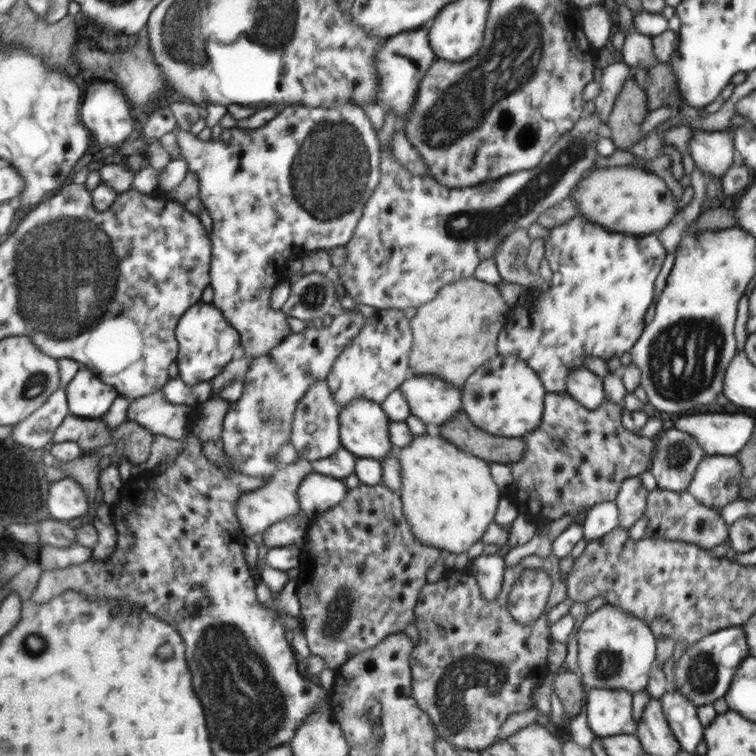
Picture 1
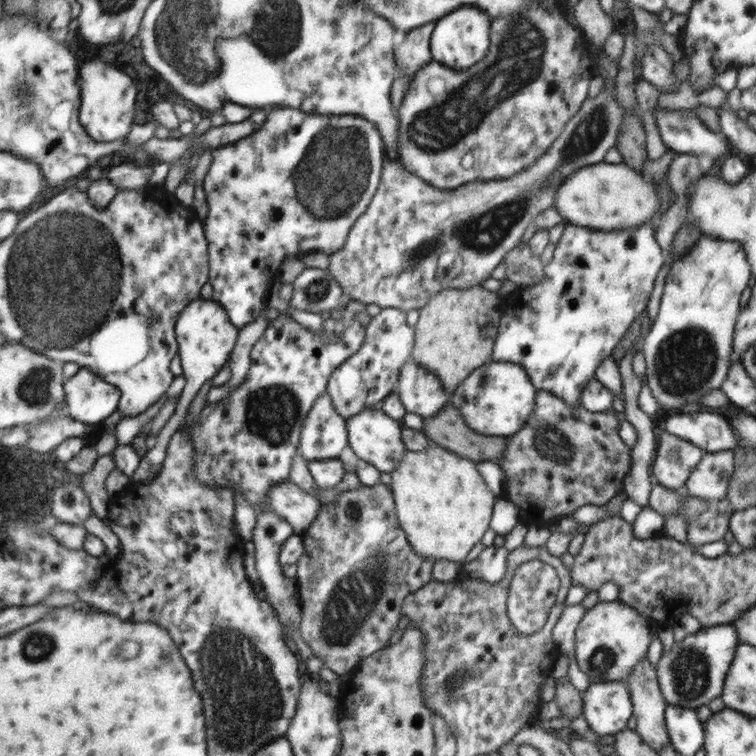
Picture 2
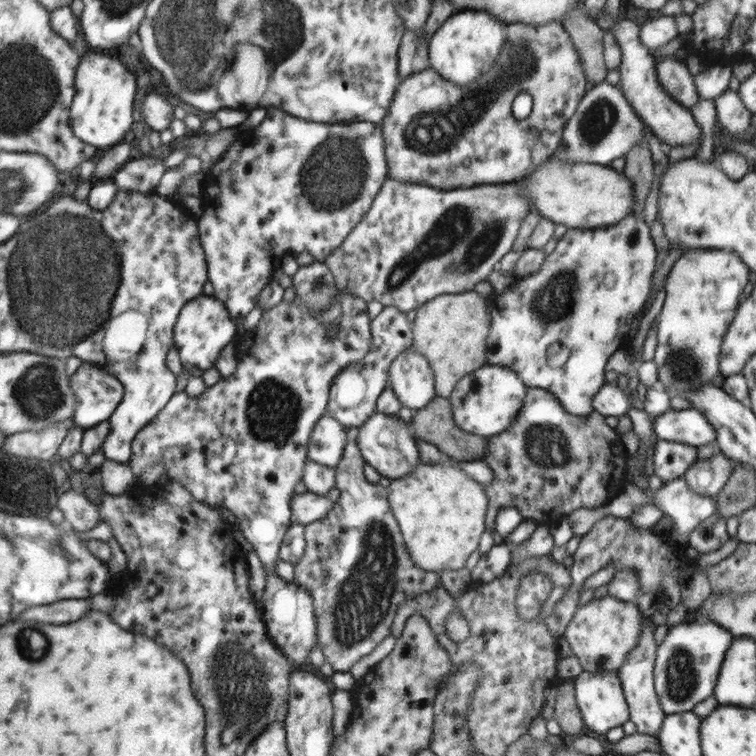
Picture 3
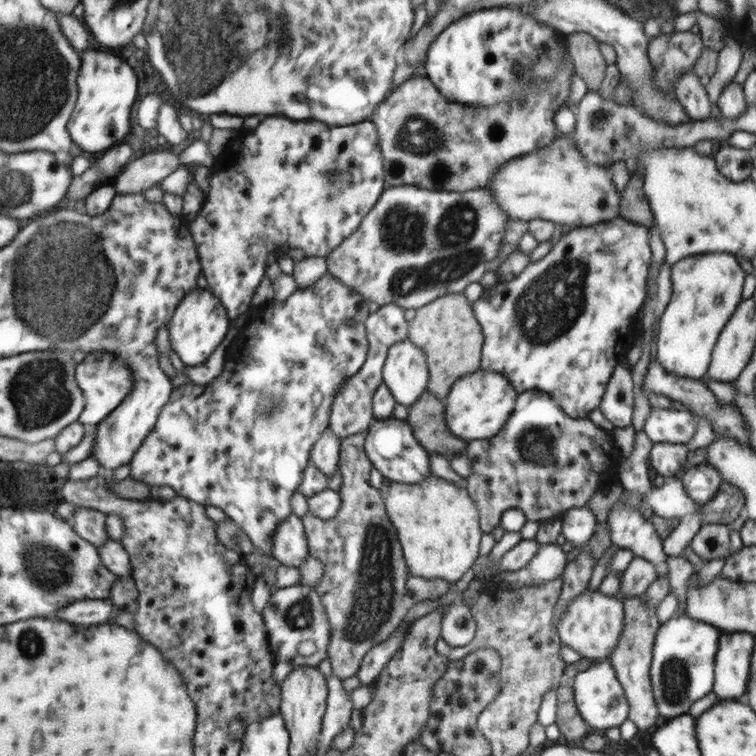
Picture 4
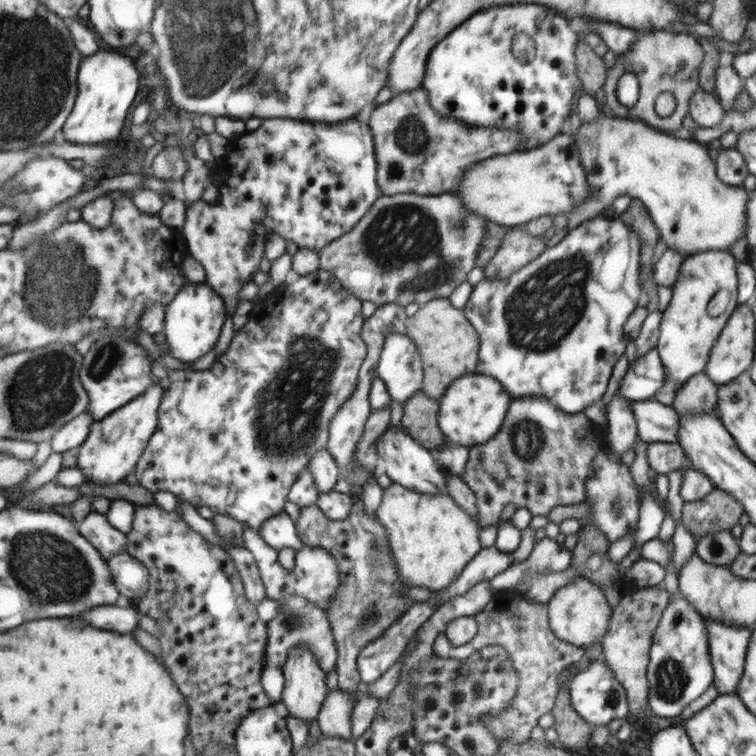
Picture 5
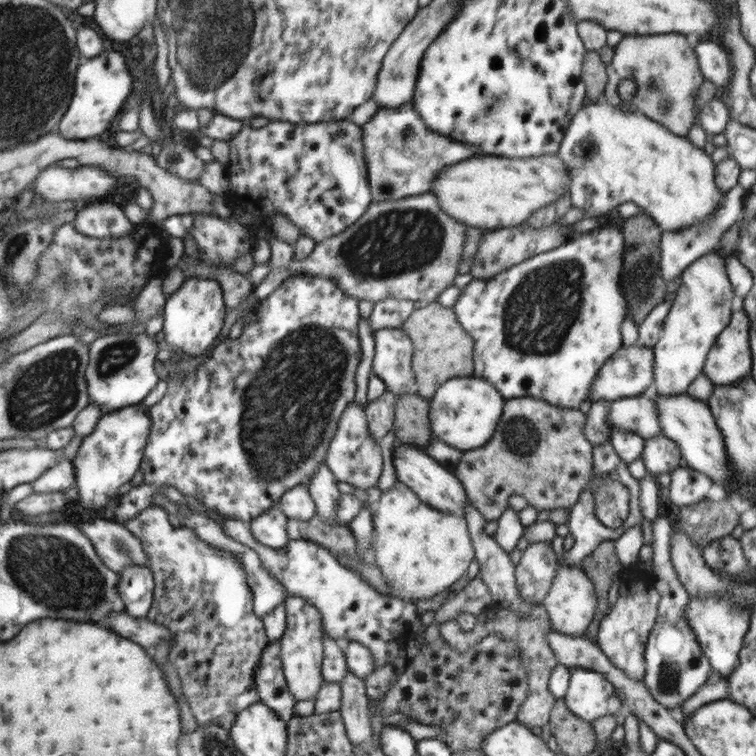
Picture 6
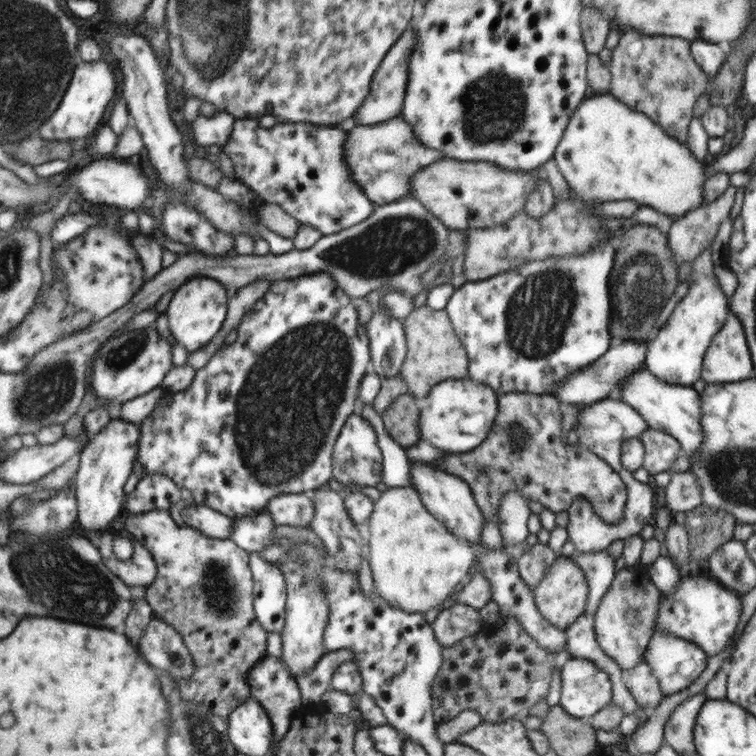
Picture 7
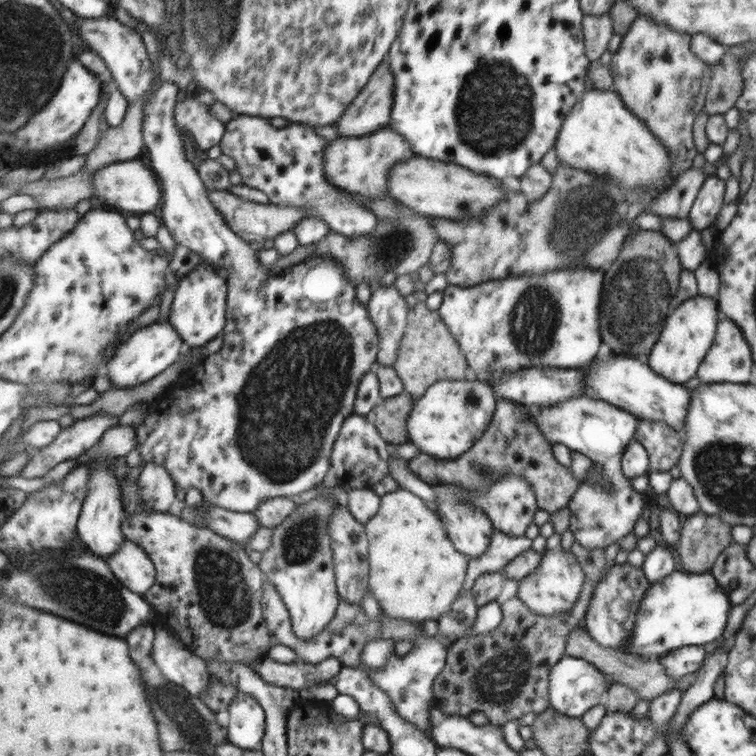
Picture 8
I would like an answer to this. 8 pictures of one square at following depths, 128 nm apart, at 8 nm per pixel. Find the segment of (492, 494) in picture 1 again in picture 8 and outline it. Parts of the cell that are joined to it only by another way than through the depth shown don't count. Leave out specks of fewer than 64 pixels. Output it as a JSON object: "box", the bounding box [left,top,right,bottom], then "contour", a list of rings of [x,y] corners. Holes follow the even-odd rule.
{"box":[364,486,468,623],"contour":[[[390,486],[387,493],[380,497],[378,505],[375,515],[369,518],[364,524],[365,533],[367,533],[368,539],[368,591],[371,592],[373,598],[377,601],[378,606],[381,608],[381,612],[388,617],[402,618],[414,623],[422,623],[426,620],[437,621],[443,612],[449,610],[451,602],[455,600],[455,596],[457,596],[457,592],[459,592],[459,588],[461,588],[461,584],[463,584],[465,566],[468,566],[467,556],[465,556],[465,553],[461,553],[457,550],[447,535],[447,531],[443,528],[442,522],[433,512],[431,512],[431,510],[429,510],[429,508],[427,508],[423,500],[419,499],[415,494]]]}

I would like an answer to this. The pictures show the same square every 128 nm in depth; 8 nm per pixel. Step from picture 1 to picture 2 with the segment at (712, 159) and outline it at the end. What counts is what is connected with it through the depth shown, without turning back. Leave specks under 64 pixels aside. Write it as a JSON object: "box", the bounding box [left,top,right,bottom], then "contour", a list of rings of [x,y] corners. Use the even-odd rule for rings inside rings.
{"box":[653,102,728,159],"contour":[[[656,102],[653,109],[658,134],[662,143],[669,150],[677,153],[687,153],[693,156],[712,156],[714,159],[722,158],[727,155],[728,140],[726,136],[719,130],[716,132],[709,131],[697,117],[691,115],[691,112],[685,110],[666,111],[660,109]]]}

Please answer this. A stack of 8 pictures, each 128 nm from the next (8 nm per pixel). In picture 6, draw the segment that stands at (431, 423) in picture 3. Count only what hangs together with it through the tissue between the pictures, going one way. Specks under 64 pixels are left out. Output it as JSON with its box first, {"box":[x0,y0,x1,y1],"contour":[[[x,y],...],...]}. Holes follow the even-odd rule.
{"box":[392,394,433,447],"contour":[[[403,394],[394,404],[392,430],[395,442],[424,447],[433,438],[428,400],[417,394]]]}

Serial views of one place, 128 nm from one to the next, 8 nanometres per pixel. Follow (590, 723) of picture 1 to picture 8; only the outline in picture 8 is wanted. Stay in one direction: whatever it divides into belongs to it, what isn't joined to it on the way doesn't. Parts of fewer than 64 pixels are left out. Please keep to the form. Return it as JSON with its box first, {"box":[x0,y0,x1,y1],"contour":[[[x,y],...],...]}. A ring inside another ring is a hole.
{"box":[549,654,607,718],"contour":[[[566,654],[552,668],[549,680],[549,707],[565,716],[580,718],[589,708],[597,704],[597,696],[607,690],[605,676],[600,669],[581,657],[572,657]]]}

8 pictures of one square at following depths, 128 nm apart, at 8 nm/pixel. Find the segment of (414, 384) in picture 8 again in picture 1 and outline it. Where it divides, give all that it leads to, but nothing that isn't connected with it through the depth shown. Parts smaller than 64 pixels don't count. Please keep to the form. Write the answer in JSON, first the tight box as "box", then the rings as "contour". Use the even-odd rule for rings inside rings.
{"box":[408,276,507,388],"contour":[[[474,276],[454,280],[439,289],[435,298],[415,308],[409,319],[412,329],[411,357],[408,367],[412,375],[430,375],[460,388],[489,358],[495,356],[495,340],[500,334],[507,306],[495,286]]]}

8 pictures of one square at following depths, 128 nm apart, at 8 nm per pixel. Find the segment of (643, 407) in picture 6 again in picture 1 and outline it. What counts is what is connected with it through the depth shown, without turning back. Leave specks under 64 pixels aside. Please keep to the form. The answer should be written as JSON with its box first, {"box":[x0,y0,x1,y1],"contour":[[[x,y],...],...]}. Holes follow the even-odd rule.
{"box":[673,413,755,456],"contour":[[[702,413],[686,415],[673,428],[689,433],[709,455],[736,456],[749,442],[755,422],[744,413]]]}

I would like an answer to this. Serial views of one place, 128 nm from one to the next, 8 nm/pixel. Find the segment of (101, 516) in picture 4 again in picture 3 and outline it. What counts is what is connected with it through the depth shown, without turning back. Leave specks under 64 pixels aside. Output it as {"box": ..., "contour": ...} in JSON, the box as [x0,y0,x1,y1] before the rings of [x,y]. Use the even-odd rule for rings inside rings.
{"box":[57,488,102,534],"contour":[[[65,488],[57,501],[57,507],[63,513],[65,524],[77,532],[90,534],[90,530],[102,522],[100,508],[79,491]]]}

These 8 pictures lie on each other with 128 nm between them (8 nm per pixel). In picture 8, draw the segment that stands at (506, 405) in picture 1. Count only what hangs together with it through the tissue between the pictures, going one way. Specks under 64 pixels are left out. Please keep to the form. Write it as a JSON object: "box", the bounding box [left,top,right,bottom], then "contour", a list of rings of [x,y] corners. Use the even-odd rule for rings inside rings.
{"box":[406,379,496,460],"contour":[[[477,379],[437,381],[414,400],[406,423],[407,443],[413,444],[419,453],[436,459],[449,460],[464,455],[481,438],[491,420],[496,399],[489,384]]]}

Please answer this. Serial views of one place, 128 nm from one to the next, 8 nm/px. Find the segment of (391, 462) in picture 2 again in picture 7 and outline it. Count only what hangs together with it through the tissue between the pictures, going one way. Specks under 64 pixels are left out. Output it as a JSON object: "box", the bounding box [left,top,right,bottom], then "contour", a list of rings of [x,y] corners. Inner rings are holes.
{"box":[409,461,485,543],"contour":[[[419,461],[411,462],[409,475],[413,488],[419,494],[420,500],[424,503],[425,509],[440,521],[441,524],[453,532],[458,539],[468,543],[477,543],[480,540],[481,528],[485,524],[484,514],[481,513],[475,498],[472,496],[471,486],[467,482],[460,480],[459,477],[449,476],[435,467]]]}

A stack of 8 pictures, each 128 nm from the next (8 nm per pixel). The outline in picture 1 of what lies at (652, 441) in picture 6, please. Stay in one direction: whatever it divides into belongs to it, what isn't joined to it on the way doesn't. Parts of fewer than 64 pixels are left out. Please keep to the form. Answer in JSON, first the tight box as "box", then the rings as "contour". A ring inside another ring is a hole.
{"box":[649,427,705,493],"contour":[[[673,427],[661,431],[657,435],[656,451],[649,467],[656,489],[677,493],[686,491],[703,454],[705,452],[689,433]]]}

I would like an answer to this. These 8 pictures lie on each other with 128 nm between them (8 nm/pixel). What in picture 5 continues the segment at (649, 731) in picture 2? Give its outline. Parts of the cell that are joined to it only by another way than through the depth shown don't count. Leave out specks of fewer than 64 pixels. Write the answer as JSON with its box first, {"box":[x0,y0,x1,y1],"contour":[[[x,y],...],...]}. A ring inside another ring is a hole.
{"box":[601,585,668,718],"contour":[[[662,585],[633,590],[631,594],[619,599],[610,616],[610,624],[604,638],[601,638],[601,656],[607,667],[625,687],[628,693],[629,708],[632,717],[642,718],[644,708],[648,708],[648,654],[654,630],[660,616],[668,604],[668,593]]]}

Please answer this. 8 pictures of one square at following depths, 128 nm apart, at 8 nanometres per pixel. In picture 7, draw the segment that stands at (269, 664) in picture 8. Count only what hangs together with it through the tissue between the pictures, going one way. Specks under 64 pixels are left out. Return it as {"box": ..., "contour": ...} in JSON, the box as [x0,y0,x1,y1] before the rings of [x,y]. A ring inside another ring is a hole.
{"box":[292,649,354,709],"contour":[[[349,649],[334,650],[325,653],[312,670],[292,676],[300,691],[300,704],[308,705],[311,709],[320,700],[320,696],[330,686],[330,674],[344,661],[353,661],[354,654]]]}

